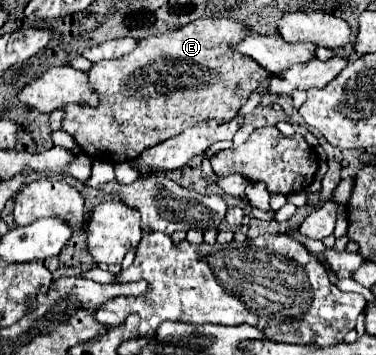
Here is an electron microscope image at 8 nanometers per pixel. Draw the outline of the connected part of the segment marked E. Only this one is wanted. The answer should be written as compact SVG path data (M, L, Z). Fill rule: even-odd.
M200 19L180 29L140 39L136 49L126 57L92 63L86 75L90 87L98 93L98 105L66 105L66 109L62 109L62 129L74 137L76 145L88 157L106 163L122 163L138 159L144 149L154 147L170 137L176 137L184 129L200 125L206 119L230 121L246 103L250 93L256 91L260 83L268 79L266 69L262 69L254 59L244 57L230 47L242 41L246 33L248 27L232 19Z

